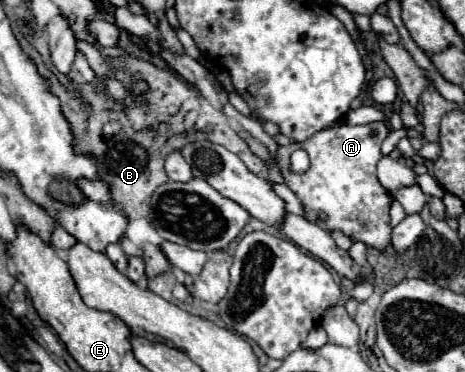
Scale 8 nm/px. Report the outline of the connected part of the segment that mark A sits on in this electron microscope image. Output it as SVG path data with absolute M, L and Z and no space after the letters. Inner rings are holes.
M371 122L363 126L341 124L313 134L305 142L279 148L277 164L285 176L285 184L301 198L307 210L307 220L325 230L341 230L353 240L363 240L369 246L383 250L391 242L389 206L393 196L377 180L377 162L381 160L381 142L387 138L389 128L383 122ZM305 150L311 166L303 174L291 172L291 154ZM325 212L327 220L317 220L317 214Z

